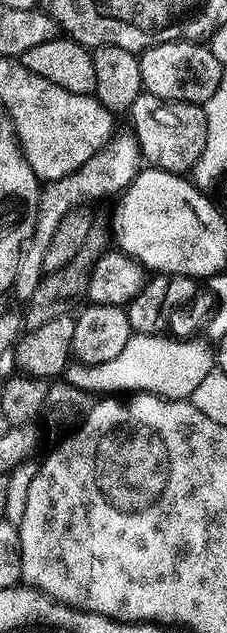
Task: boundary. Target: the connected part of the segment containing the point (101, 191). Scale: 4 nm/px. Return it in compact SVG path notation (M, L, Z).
M133 136L115 137L105 149L92 156L75 174L61 178L56 182L45 183L38 200L38 215L34 229L36 247L47 247L60 224L74 211L85 207L86 202L98 202L101 198L113 199L127 190L131 180L138 174L144 159Z

